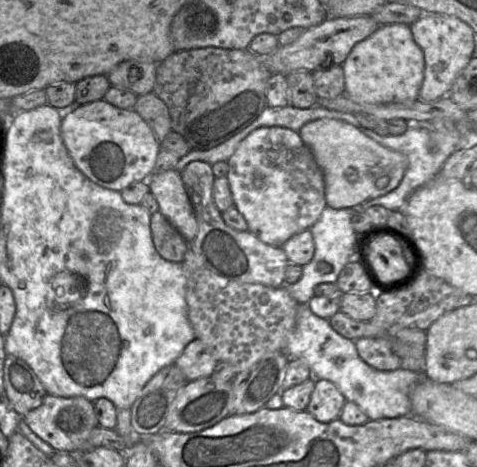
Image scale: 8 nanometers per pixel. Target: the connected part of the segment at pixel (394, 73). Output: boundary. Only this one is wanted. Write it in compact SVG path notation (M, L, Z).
M404 23L381 25L371 36L352 48L342 67L345 93L357 102L371 104L413 102L419 98L424 79L424 53L414 41L410 25Z

